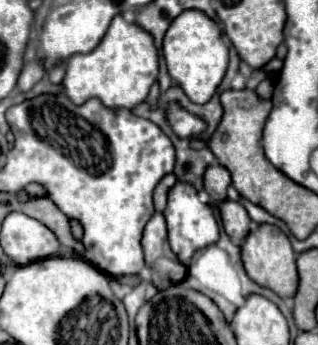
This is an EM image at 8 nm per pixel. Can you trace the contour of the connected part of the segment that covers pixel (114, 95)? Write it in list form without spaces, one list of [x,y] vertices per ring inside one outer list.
[[[114,16],[108,32],[100,44],[88,54],[72,54],[64,76],[64,90],[74,104],[82,104],[88,98],[100,98],[110,108],[134,108],[144,102],[150,86],[158,76],[158,52],[154,38],[142,26],[130,24],[124,16]]]

